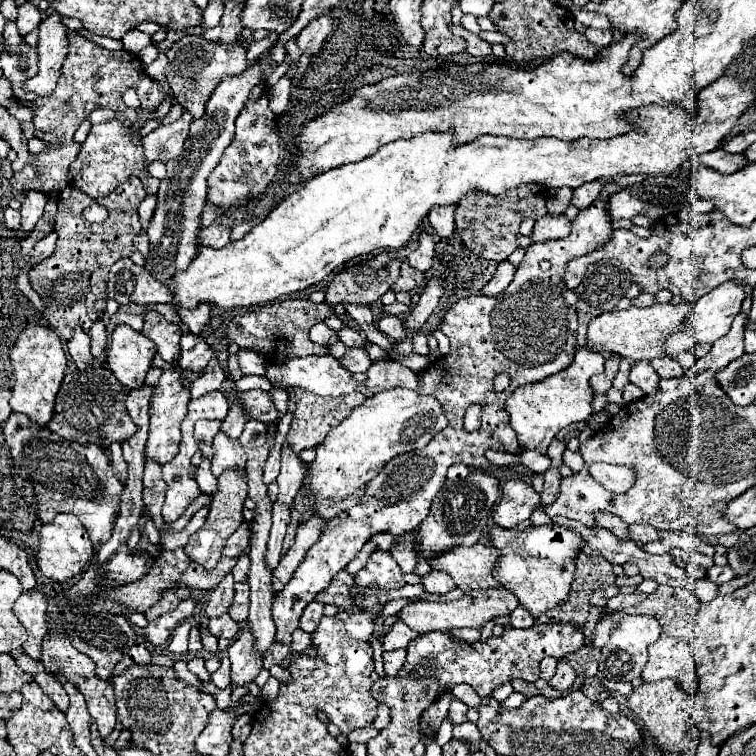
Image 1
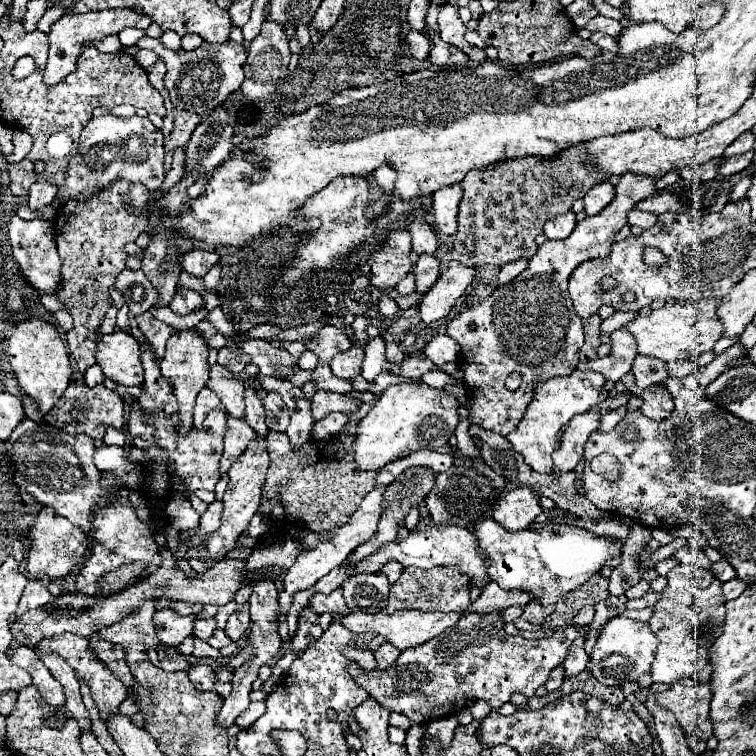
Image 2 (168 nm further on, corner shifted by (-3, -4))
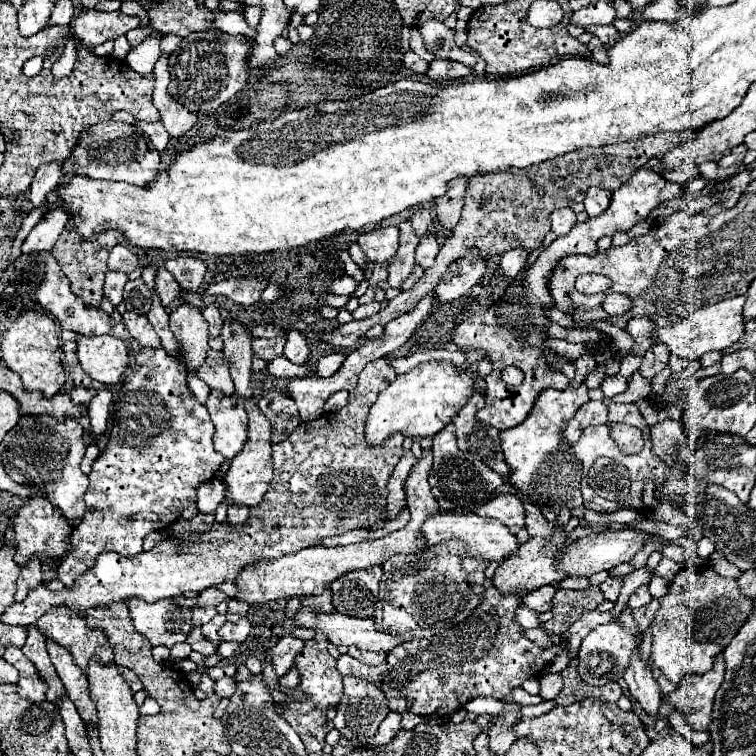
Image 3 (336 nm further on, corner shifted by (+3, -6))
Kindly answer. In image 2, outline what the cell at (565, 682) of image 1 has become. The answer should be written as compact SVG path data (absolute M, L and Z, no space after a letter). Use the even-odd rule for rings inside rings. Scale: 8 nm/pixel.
M577 635L577 639L573 641L573 645L571 645L571 649L569 649L567 659L563 661L563 667L565 667L565 675L567 675L567 677L573 677L573 675L581 673L581 671L587 667L589 655L585 653L585 639L587 639L587 637Z

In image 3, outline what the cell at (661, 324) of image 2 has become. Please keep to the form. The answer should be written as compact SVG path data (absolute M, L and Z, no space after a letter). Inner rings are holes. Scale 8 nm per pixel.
M745 295L701 307L699 311L679 319L677 323L671 323L667 327L655 327L653 337L659 343L665 343L673 355L677 353L683 359L699 359L707 351L727 349L743 335L743 315L741 315L743 303L745 303Z

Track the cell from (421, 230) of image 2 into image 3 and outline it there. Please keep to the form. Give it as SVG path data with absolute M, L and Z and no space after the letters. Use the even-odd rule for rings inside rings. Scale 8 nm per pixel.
M419 209L419 211L413 213L411 225L413 225L415 235L417 235L419 239L423 239L423 235L427 235L427 229L429 229L431 221L433 221L433 217L431 217L431 213L429 213L427 209Z

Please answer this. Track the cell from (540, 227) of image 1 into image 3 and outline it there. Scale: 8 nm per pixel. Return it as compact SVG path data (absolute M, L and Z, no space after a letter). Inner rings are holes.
M557 209L551 213L551 231L557 235L557 237L563 237L571 231L571 227L575 225L575 213L573 209Z

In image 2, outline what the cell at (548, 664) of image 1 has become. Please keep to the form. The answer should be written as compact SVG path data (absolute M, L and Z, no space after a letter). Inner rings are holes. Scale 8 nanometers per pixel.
M559 665L559 667L555 667L555 669L551 671L551 675L549 675L547 683L545 683L547 691L549 691L549 693L551 693L551 691L557 691L557 689L561 687L563 679L565 679L565 671L563 671L563 665Z

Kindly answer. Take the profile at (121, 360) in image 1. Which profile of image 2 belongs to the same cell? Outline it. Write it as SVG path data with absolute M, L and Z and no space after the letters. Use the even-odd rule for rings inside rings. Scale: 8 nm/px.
M115 331L103 335L97 341L95 359L107 379L113 379L121 385L141 385L143 367L139 359L141 345L137 339L125 331Z

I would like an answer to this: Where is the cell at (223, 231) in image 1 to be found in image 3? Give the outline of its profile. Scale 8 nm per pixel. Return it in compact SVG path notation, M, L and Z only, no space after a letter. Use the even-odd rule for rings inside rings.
M175 257L165 263L165 269L177 279L181 289L199 289L205 277L205 263L197 257Z

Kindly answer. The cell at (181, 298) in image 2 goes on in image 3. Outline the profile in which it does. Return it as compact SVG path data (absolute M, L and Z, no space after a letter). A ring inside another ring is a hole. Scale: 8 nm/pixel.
M164 267L157 269L155 283L157 283L157 293L159 293L159 297L161 297L163 307L169 307L169 303L171 303L173 299L177 299L179 293L181 293L179 283L177 283L173 275Z

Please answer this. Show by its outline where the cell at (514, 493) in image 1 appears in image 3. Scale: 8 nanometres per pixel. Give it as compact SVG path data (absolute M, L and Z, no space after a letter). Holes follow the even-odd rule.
M501 493L495 499L490 499L485 504L475 507L474 511L481 517L493 517L499 519L503 525L507 525L513 533L523 527L525 523L525 509L523 501L517 495L511 493Z

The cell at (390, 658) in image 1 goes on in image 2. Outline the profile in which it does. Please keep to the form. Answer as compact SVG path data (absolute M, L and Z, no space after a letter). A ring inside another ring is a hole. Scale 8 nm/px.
M383 643L383 645L381 645L373 655L375 655L377 667L379 667L379 669L387 669L389 665L393 665L393 661L397 659L399 653L401 653L401 651L399 651L399 649L393 649L393 645Z

